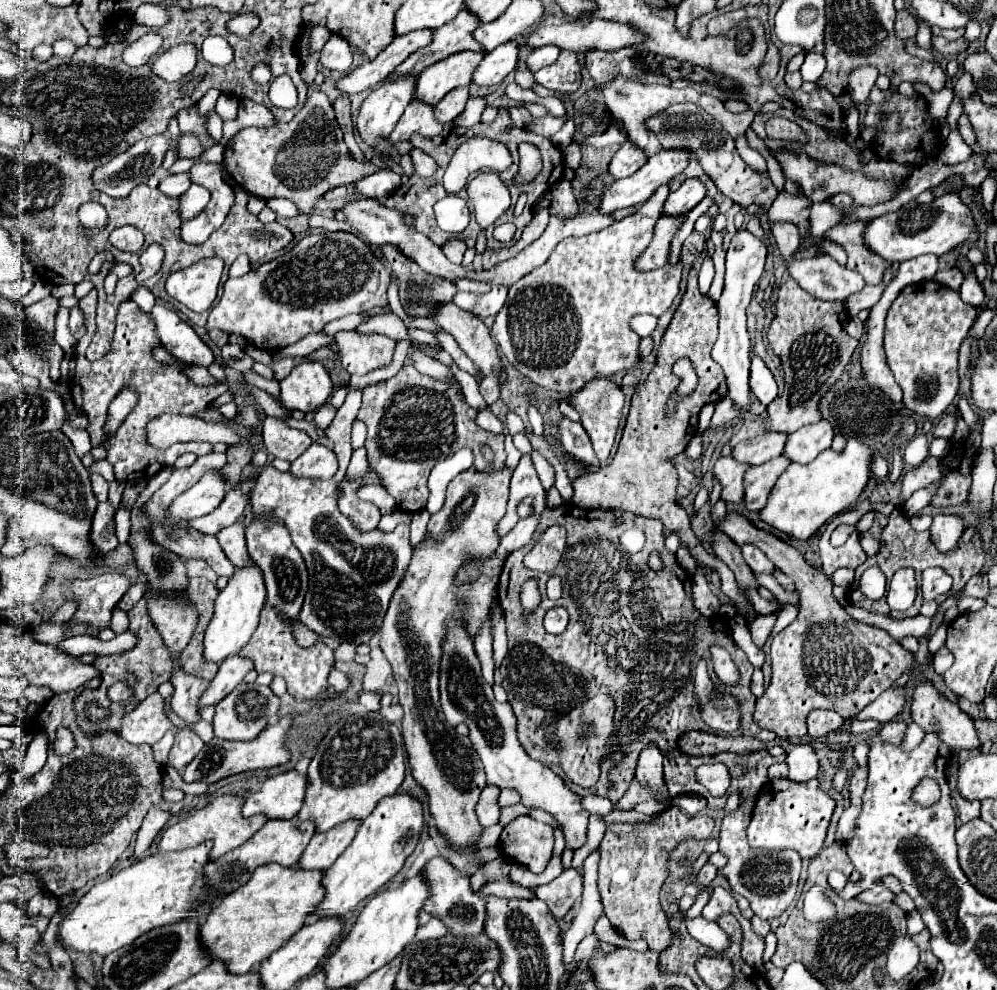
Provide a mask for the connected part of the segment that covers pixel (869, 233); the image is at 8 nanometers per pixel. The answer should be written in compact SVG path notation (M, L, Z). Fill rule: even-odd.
M946 194L936 198L932 204L918 204L918 202L908 202L896 212L888 212L884 216L878 216L868 222L864 228L864 244L870 252L882 256L884 260L890 262L906 262L922 254L936 254L944 256L958 244L964 244L968 240L978 238L978 230L974 224L974 218L970 214L970 208L962 204L958 194Z

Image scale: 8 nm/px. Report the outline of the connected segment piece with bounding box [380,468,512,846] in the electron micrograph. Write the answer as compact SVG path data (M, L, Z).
M470 468L452 480L452 492L446 494L440 512L430 516L428 536L414 550L408 572L392 596L380 632L380 648L386 654L400 688L398 702L404 708L402 736L410 772L428 796L428 806L438 830L448 842L462 846L472 844L482 832L474 808L486 786L486 774L470 738L456 734L442 716L438 700L438 660L442 636L446 636L444 620L454 612L458 600L466 600L464 624L470 636L476 636L496 596L498 578L480 576L464 586L456 586L454 578L462 564L480 558L486 560L496 554L496 524L506 512L510 478L510 468L490 474Z

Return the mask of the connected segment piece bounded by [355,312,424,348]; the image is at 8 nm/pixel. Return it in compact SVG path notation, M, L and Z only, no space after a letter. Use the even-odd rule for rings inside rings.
M394 313L378 314L360 324L356 329L361 334L383 334L395 341L409 340L414 346L423 348L423 344L411 338L404 322Z

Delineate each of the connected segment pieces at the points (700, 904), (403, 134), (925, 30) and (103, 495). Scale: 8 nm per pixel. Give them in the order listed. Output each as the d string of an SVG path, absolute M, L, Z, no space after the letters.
M708 886L708 888L704 888L704 890L700 890L700 896L698 896L698 900L694 902L694 906L686 912L688 916L698 916L700 912L702 912L702 908L706 906L706 902L710 900L710 894L712 894L712 886Z
M410 102L404 110L400 122L390 134L390 142L386 146L386 154L392 152L392 144L396 142L408 142L414 134L420 134L424 138L434 138L442 134L442 124L434 120L434 108L426 108L426 104L414 104Z
M918 20L916 22L916 26L918 26L918 34L916 34L916 42L918 42L918 46L922 46L922 48L930 48L930 38L932 38L932 34L930 34L930 28L928 28L928 22L922 22L922 20Z
M90 474L90 480L92 480L92 490L94 490L98 502L106 502L108 500L108 482L100 474Z

